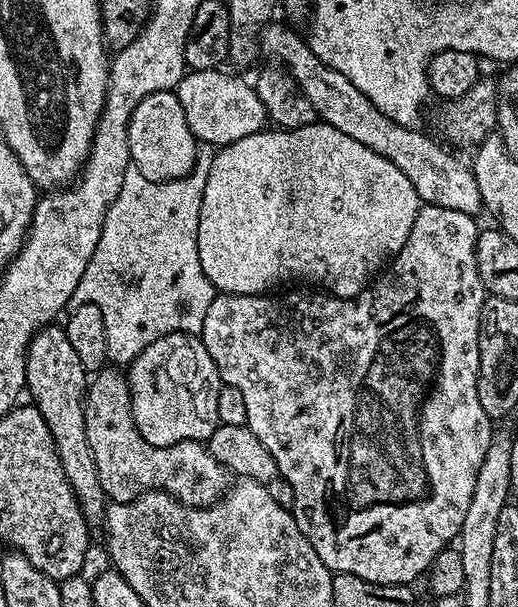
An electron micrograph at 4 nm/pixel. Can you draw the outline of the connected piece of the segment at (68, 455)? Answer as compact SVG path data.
M49 325L36 332L28 346L24 382L27 394L32 394L31 402L42 413L54 437L58 459L62 461L62 469L85 519L89 524L99 524L106 510L106 496L98 477L98 465L94 465L90 441L86 441L84 395L88 391L90 375L82 361L78 361L78 353L74 353L74 345L70 345L63 326Z

